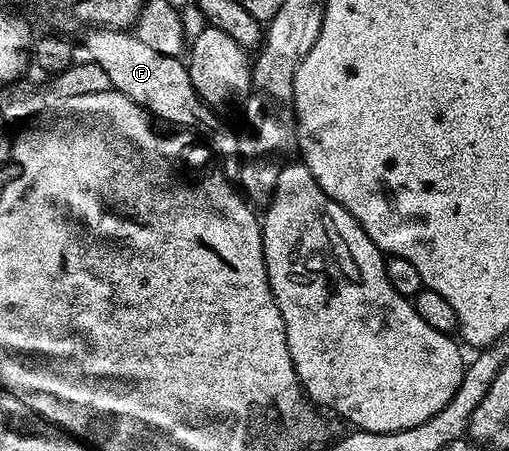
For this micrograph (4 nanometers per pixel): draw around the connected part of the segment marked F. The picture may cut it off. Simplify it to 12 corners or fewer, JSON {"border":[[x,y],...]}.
{"border":[[107,25],[87,58],[149,116],[219,158],[240,140],[201,99],[177,56]]}

